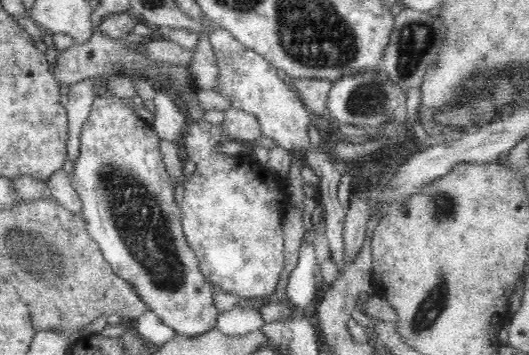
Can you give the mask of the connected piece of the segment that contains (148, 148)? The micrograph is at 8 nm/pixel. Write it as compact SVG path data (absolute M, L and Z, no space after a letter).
M106 83L103 85L103 90L96 94L95 100L90 108L89 116L81 122L81 128L78 129L80 139L80 156L74 165L73 172L69 175L71 178L71 185L73 190L79 195L83 202L83 215L89 221L89 232L92 232L93 238L104 255L104 259L112 265L112 269L123 278L128 278L129 281L134 282L139 290L141 297L148 304L151 311L156 312L159 318L167 325L175 330L177 335L187 338L195 338L199 335L204 335L212 328L217 327L219 311L215 308L213 303L213 287L204 278L197 266L197 257L193 255L189 243L185 242L185 235L182 234L181 220L182 213L175 200L175 189L170 184L169 176L166 175L165 156L161 153L162 139L156 133L154 125L149 124L147 120L141 118L135 110L133 99L119 98L106 88Z

